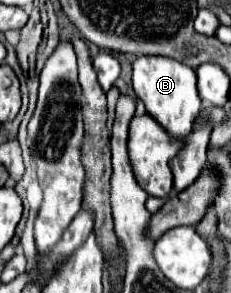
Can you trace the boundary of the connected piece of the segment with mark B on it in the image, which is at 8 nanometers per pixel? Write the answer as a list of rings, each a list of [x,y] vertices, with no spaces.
[[[138,56],[132,64],[132,88],[142,98],[146,112],[156,118],[170,136],[188,136],[202,102],[196,90],[196,74],[190,66],[166,56]]]

